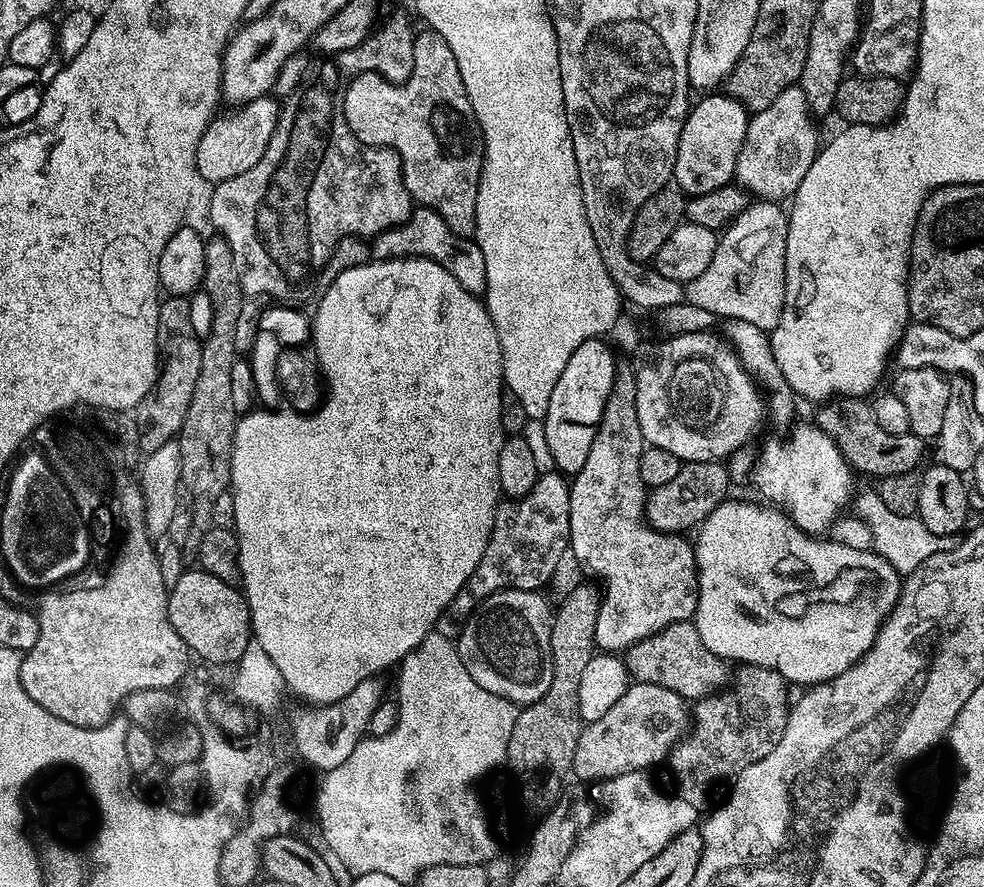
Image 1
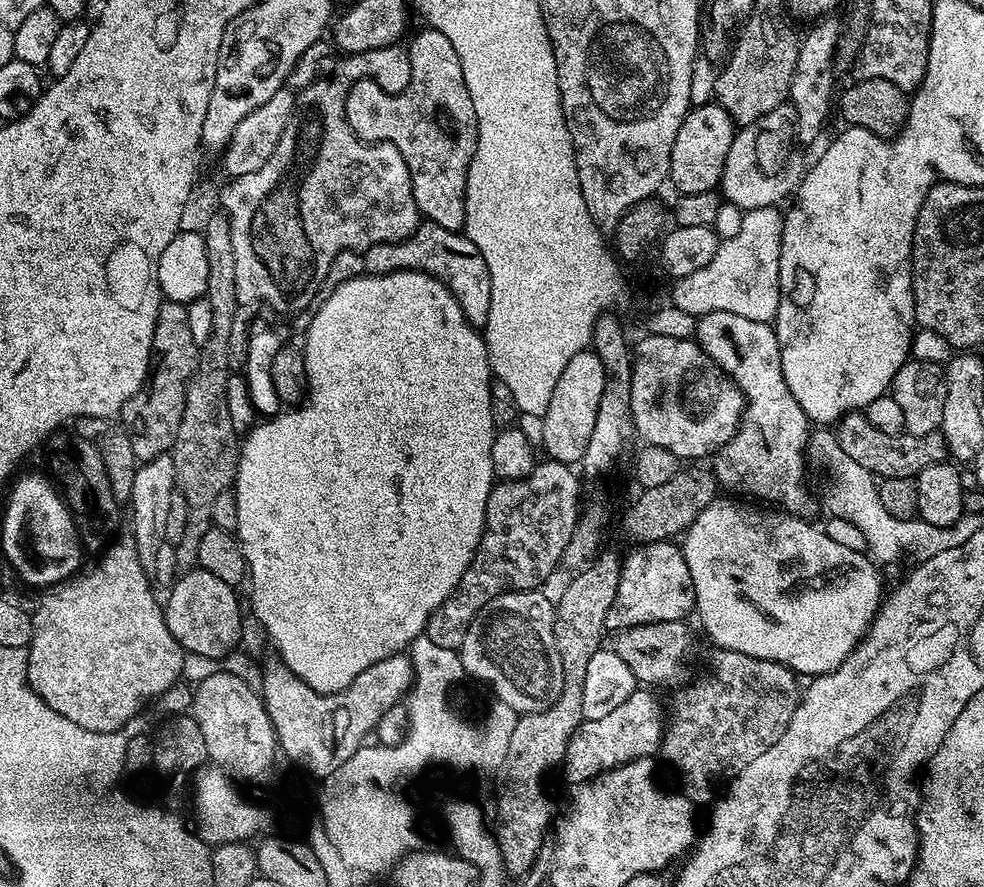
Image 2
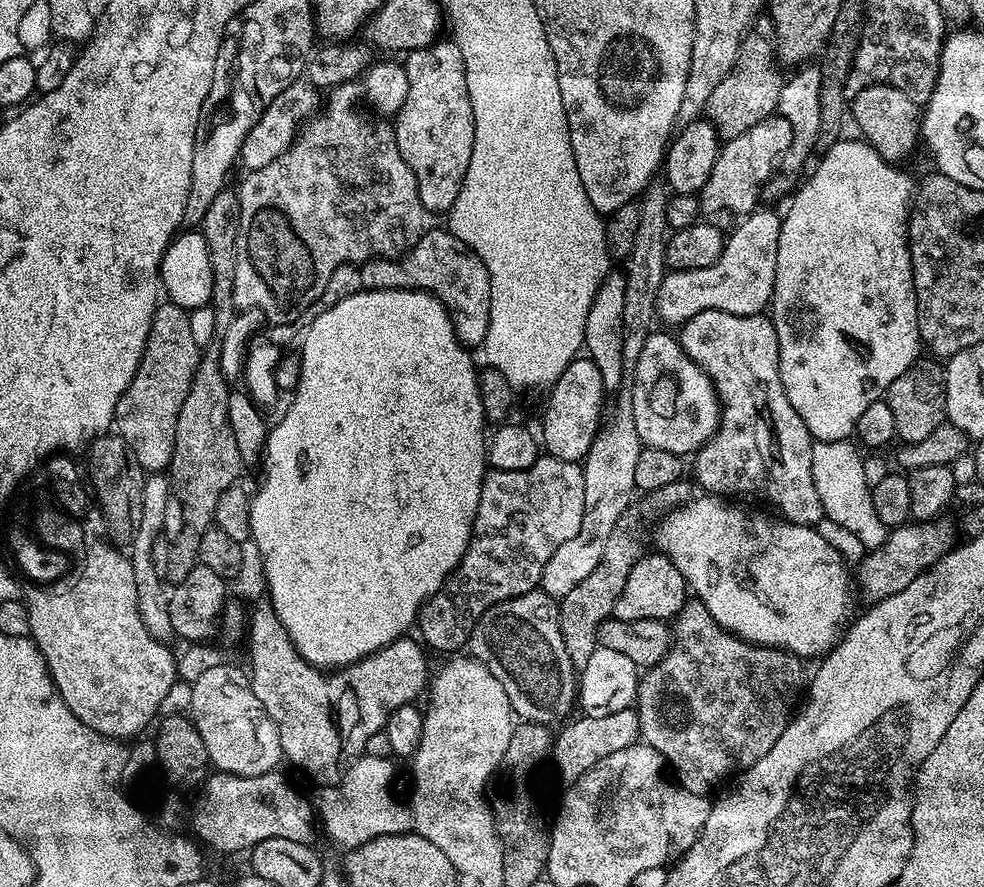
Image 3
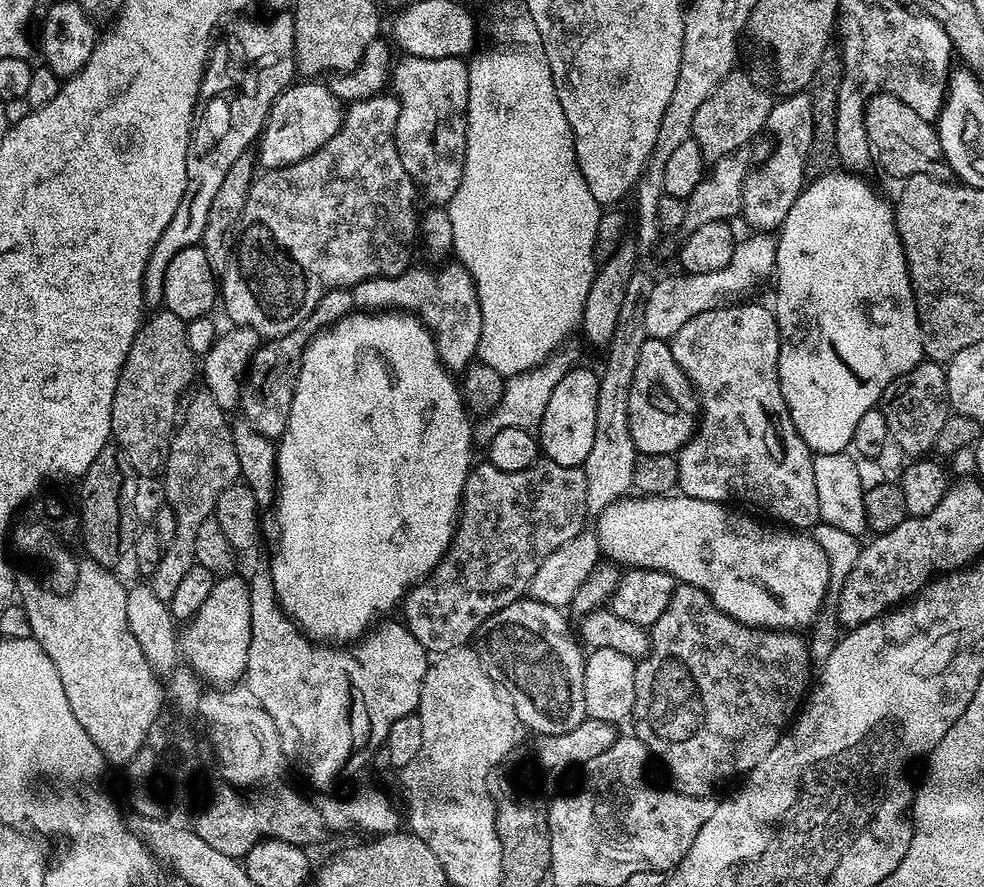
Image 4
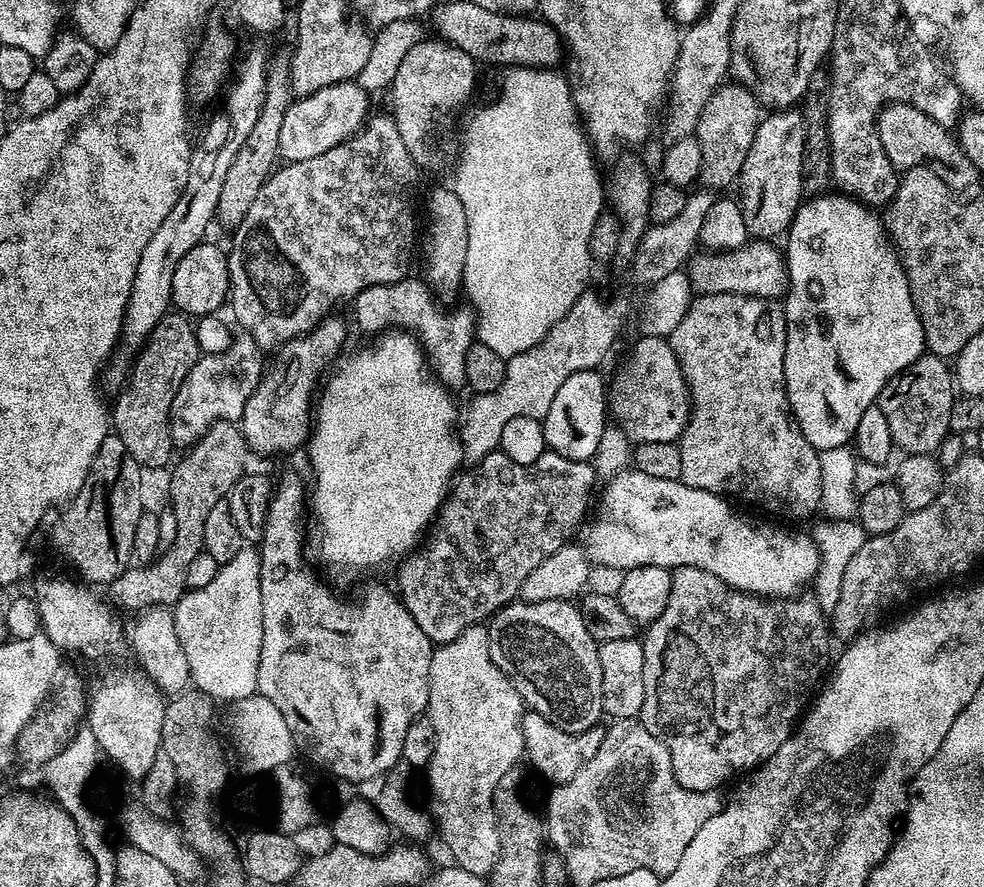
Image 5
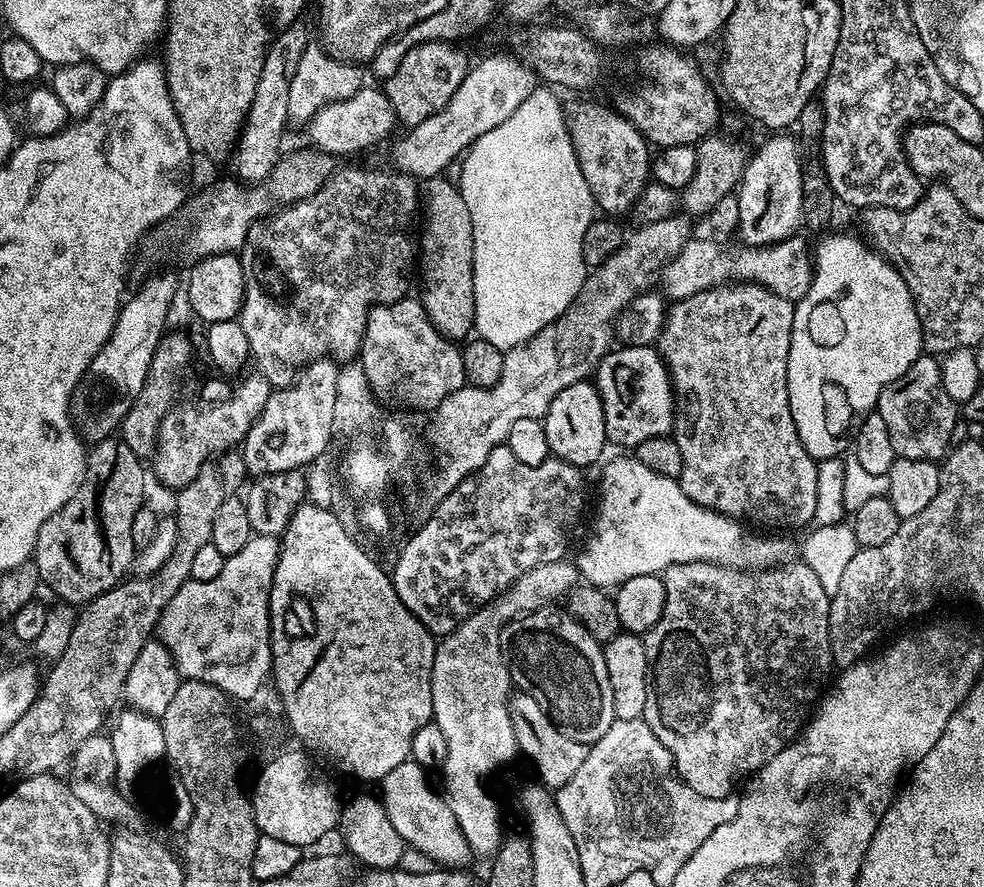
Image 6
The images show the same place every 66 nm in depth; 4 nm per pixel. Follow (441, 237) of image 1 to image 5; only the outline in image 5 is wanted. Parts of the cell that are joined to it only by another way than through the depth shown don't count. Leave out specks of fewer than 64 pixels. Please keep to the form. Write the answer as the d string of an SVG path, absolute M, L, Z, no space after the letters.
M405 278L393 284L372 284L363 288L351 301L356 311L356 324L364 332L380 334L385 330L407 330L420 341L427 363L441 384L455 390L464 384L466 350L474 342L476 317L471 307L443 312L423 279Z

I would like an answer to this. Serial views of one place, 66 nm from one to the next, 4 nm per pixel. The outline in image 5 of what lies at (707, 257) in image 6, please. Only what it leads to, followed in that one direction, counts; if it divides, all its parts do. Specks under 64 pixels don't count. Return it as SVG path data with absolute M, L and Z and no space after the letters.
M756 238L728 252L712 250L707 253L709 256L693 255L686 268L693 293L710 296L714 292L733 292L739 296L757 296L759 300L779 301L788 290L788 266L783 251L772 244L775 243Z

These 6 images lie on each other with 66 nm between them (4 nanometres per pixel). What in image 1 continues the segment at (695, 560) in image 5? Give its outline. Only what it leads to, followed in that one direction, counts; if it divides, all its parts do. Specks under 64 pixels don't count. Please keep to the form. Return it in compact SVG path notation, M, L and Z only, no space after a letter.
M735 498L726 499L713 510L703 524L699 525L698 531L695 533L695 535L697 534L694 536L696 577L700 583L700 597L694 617L696 629L706 650L719 656L721 660L735 662L737 665L753 664L759 668L774 670L778 674L782 674L782 678L792 686L796 686L796 684L804 684L803 686L827 684L829 680L838 678L838 674L850 670L850 666L854 666L854 662L858 662L866 654L866 650L870 650L878 630L884 624L884 619L892 613L892 608L900 597L902 576L896 572L894 566L886 558L880 557L873 550L854 550L853 547L839 544L831 538L809 536L778 508L765 506L760 502L755 503L747 504L746 501L735 500Z

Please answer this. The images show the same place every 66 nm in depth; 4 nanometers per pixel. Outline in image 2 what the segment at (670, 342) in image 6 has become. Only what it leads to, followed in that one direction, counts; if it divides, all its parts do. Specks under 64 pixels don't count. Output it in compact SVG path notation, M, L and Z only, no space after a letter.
M708 313L697 319L694 339L702 351L734 381L744 397L739 430L728 444L716 449L710 460L710 471L716 477L717 485L723 491L724 488L728 491L725 493L740 498L757 496L760 500L780 500L779 507L783 511L811 521L816 512L816 500L812 497L811 490L804 485L804 452L806 454L809 451L810 421L802 406L794 402L794 394L790 394L790 386L786 386L784 381L782 354L775 327L771 323L750 321L736 314Z

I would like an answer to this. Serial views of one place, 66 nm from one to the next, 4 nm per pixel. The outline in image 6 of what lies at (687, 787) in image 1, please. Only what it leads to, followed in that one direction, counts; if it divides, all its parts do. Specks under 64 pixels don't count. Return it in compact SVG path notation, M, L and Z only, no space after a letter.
M699 560L698 562L682 562L681 564L671 564L669 568L664 569L662 573L665 590L664 609L662 610L662 618L655 626L652 627L650 633L650 684L654 689L654 704L660 707L660 720L673 732L672 737L667 737L666 743L668 749L672 752L672 763L674 771L686 786L690 786L690 790L694 790L694 794L702 794L702 798L710 798L717 794L724 794L729 791L728 788L735 782L739 776L751 777L753 774L760 771L766 762L770 762L770 758L774 758L774 754L778 754L785 746L791 744L796 739L798 733L803 729L806 721L809 719L810 713L813 711L814 705L821 699L822 691L820 687L824 684L824 679L828 676L828 667L833 667L832 647L830 646L830 630L828 629L828 606L830 598L824 592L822 585L818 582L817 575L810 570L810 566L803 562L789 562L781 564L775 568L767 570L741 570L739 568L723 568L717 564L707 564Z

